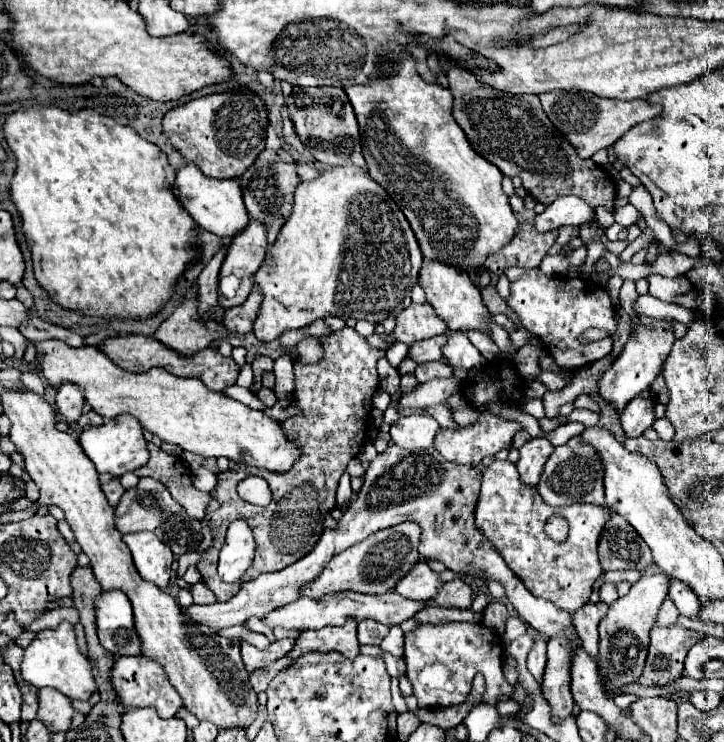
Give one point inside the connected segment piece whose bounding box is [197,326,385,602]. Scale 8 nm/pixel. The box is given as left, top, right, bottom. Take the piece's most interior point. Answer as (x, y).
(331, 425)

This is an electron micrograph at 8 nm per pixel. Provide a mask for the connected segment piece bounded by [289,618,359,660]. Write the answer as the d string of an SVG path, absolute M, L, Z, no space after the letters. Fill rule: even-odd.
M353 618L345 620L345 626L329 626L321 628L315 632L305 630L295 642L295 648L291 650L291 660L299 658L301 654L317 650L317 652L329 652L329 650L339 650L347 658L353 658L359 654L359 642L357 642L357 622Z

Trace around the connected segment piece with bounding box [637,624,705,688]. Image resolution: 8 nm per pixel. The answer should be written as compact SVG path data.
M679 624L651 628L651 644L645 668L637 680L641 686L667 686L683 676L683 660L693 644L697 644L705 634L697 630L687 630Z

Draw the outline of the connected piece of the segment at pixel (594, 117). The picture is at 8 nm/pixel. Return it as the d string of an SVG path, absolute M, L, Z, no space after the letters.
M545 92L539 94L543 110L555 128L567 138L567 142L577 150L581 158L591 158L597 150L613 146L629 128L643 120L651 120L661 112L661 106L649 104L645 100L611 100L585 92Z

